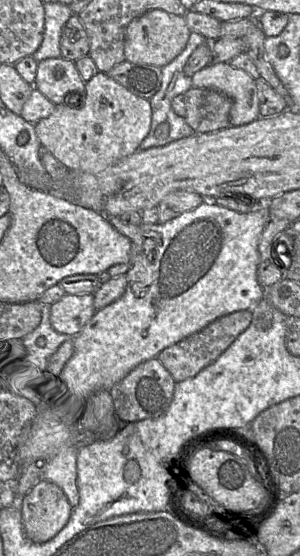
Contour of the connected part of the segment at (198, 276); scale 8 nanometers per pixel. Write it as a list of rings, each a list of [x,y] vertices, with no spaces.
[[[205,200],[198,207],[185,212],[166,223],[141,223],[139,225],[132,225],[123,222],[118,216],[106,217],[117,231],[128,237],[131,241],[132,251],[129,261],[128,274],[136,274],[136,282],[134,285],[127,282],[124,294],[112,304],[96,311],[92,319],[73,338],[74,354],[69,367],[62,376],[59,377],[55,384],[48,384],[48,389],[44,390],[44,408],[38,408],[38,417],[31,423],[28,429],[24,430],[22,436],[20,437],[20,443],[17,446],[17,462],[21,470],[25,469],[29,465],[39,466],[41,469],[41,479],[58,485],[66,495],[72,508],[75,508],[79,502],[76,460],[78,454],[78,436],[81,433],[76,431],[74,428],[75,408],[79,407],[81,403],[83,403],[85,399],[89,398],[91,395],[100,393],[101,391],[109,391],[114,384],[120,381],[120,379],[122,379],[135,367],[149,359],[157,358],[159,353],[165,348],[201,331],[210,323],[222,316],[236,311],[246,310],[251,306],[256,306],[258,302],[264,298],[264,288],[257,279],[257,267],[259,264],[258,245],[260,237],[265,226],[271,220],[266,202],[260,202],[259,207],[254,211],[249,213],[239,213],[220,206],[212,200]]]

